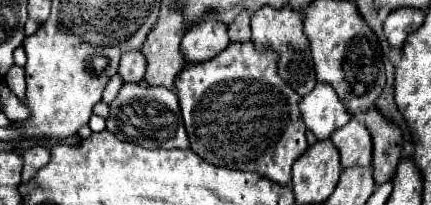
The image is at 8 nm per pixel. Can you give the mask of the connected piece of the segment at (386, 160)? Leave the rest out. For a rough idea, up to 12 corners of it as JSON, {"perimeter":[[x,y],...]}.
{"perimeter":[[376,107],[364,115],[372,135],[376,185],[388,183],[400,163],[402,133]]}

